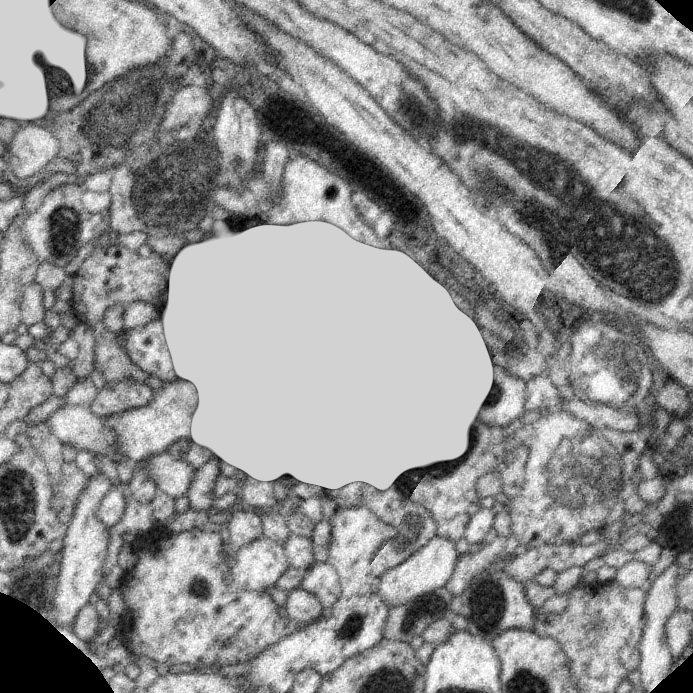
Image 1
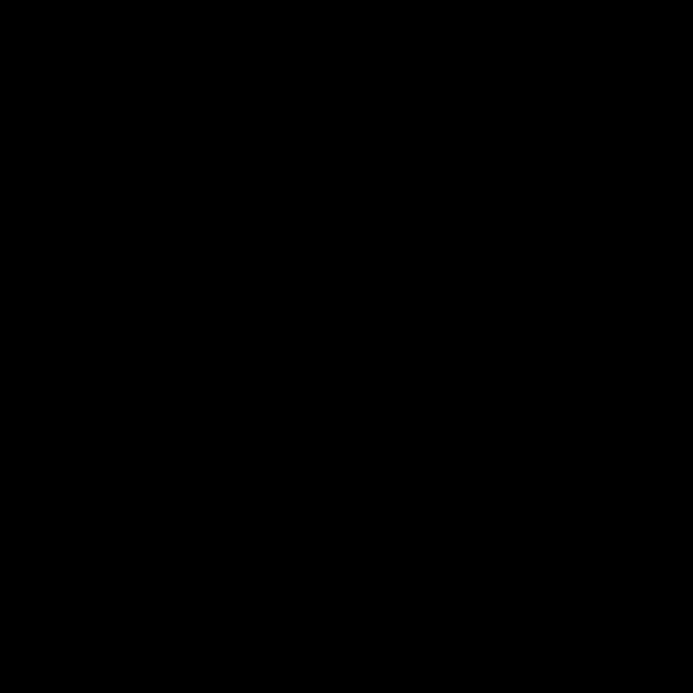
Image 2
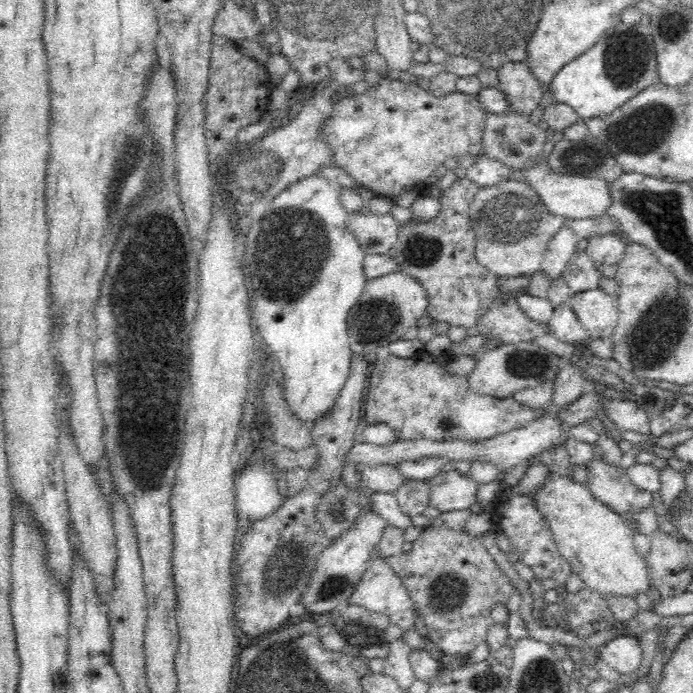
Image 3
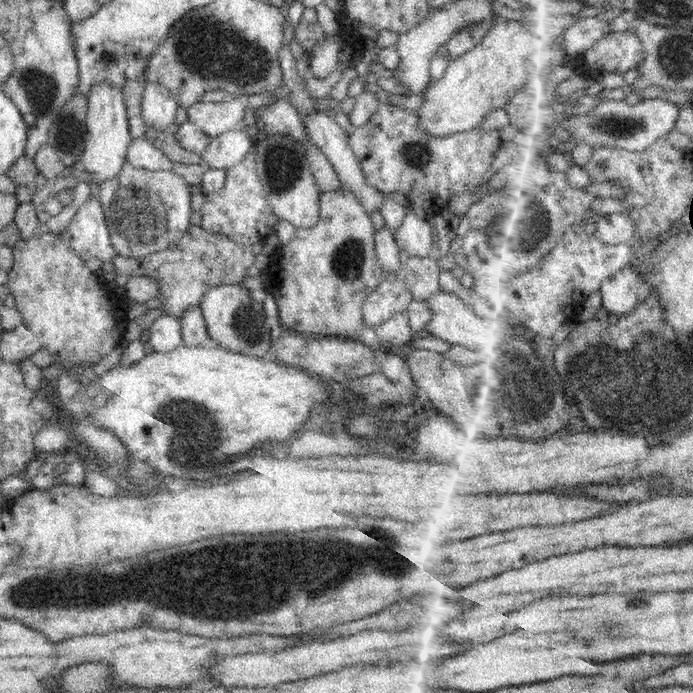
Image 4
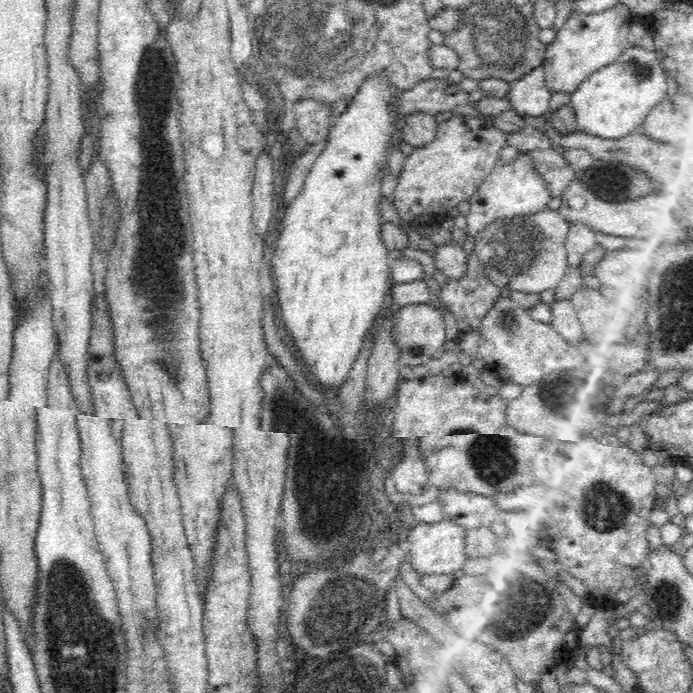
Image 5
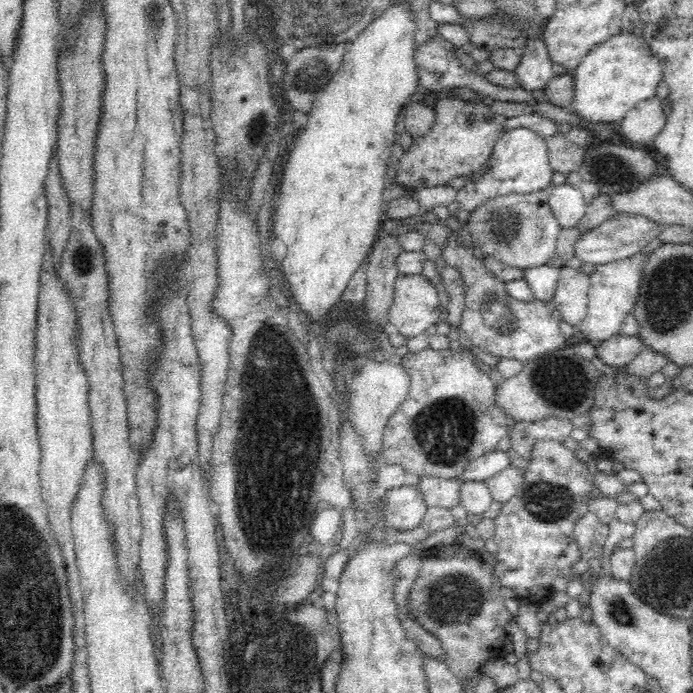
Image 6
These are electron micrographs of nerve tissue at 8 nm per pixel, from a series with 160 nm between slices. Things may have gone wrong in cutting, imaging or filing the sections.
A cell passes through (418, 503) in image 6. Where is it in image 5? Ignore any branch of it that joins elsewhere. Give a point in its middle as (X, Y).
(437, 548)

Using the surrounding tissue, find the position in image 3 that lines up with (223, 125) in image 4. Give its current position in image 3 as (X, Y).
(588, 313)

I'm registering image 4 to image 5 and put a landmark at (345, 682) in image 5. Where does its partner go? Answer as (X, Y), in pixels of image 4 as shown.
(586, 376)

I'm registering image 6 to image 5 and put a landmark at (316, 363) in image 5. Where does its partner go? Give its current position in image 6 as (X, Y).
(301, 330)

